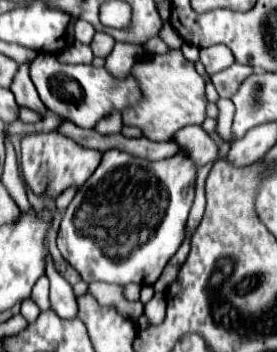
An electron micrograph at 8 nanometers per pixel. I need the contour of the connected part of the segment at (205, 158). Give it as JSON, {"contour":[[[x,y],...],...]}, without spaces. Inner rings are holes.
{"contour":[[[201,126],[181,128],[179,132],[175,132],[171,140],[181,148],[187,148],[187,152],[191,152],[191,160],[195,160],[195,164],[199,166],[219,158],[215,142],[201,130]]]}

